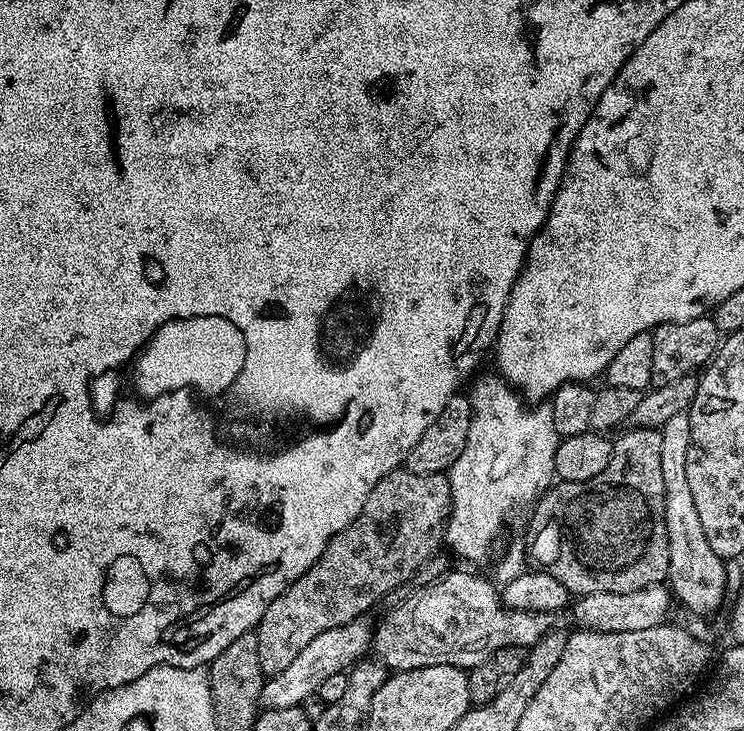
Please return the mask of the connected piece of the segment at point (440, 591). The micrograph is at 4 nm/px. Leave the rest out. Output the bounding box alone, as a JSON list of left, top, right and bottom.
[370,570,553,672]

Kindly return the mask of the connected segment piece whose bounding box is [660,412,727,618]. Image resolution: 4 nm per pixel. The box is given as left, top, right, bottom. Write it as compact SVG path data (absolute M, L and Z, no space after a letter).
M688 412L674 414L660 428L662 434L662 482L666 488L666 538L668 539L667 587L673 597L680 600L697 617L707 617L707 612L716 612L726 598L726 570L724 561L706 542L702 521L694 507L694 494L690 494L689 480L686 479L686 454L690 446L690 430L694 427Z

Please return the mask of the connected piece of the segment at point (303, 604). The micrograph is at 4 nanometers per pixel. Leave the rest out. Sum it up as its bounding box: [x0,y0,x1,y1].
[254,466,451,674]

